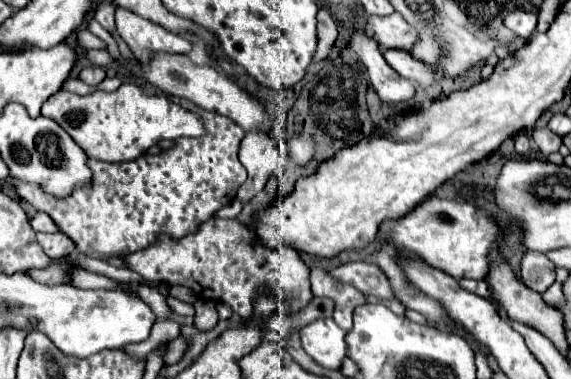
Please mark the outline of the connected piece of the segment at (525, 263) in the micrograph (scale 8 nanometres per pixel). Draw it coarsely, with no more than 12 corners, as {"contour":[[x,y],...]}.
{"contour":[[527,252],[521,280],[543,294],[555,282],[555,266],[545,254]]}

